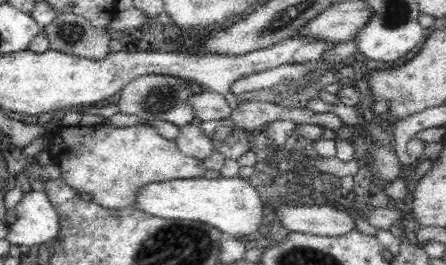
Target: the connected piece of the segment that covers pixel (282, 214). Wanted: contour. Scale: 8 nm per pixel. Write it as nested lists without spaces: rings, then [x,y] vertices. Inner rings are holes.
[[[285,202],[273,208],[277,224],[296,233],[320,237],[343,236],[353,231],[355,223],[345,209],[332,204],[326,206],[295,207]]]

